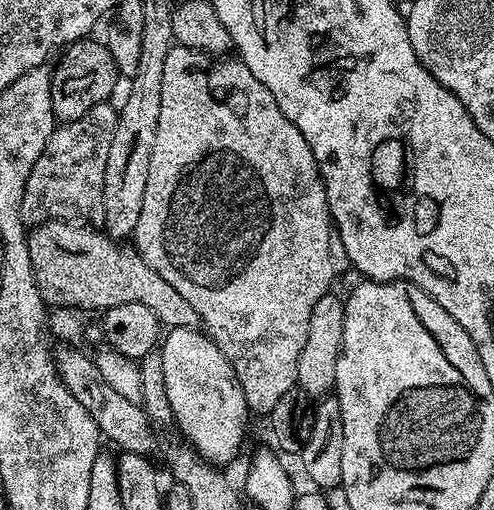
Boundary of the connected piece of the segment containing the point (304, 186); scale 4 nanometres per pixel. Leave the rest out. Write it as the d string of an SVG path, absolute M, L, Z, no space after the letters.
M175 46L168 50L168 58L164 58L164 82L160 82L160 122L156 122L156 143L152 145L152 158L148 161L148 186L144 186L144 207L140 209L140 222L136 222L132 244L154 267L156 274L160 274L160 278L164 278L164 282L168 282L168 286L172 286L180 298L185 298L192 310L196 310L210 339L218 343L224 358L228 358L234 375L238 377L247 409L251 413L269 414L272 406L276 406L276 402L280 402L280 398L284 398L284 394L297 385L296 362L300 362L300 350L304 350L304 342L308 342L312 306L328 295L336 281L329 242L332 221L326 187L304 134L300 134L300 130L296 130L296 126L284 118L284 110L276 106L276 98L272 98L268 86L264 86L264 82L260 82L260 78L248 70L243 60L218 58L211 68L202 69L189 68L186 56L187 49Z

